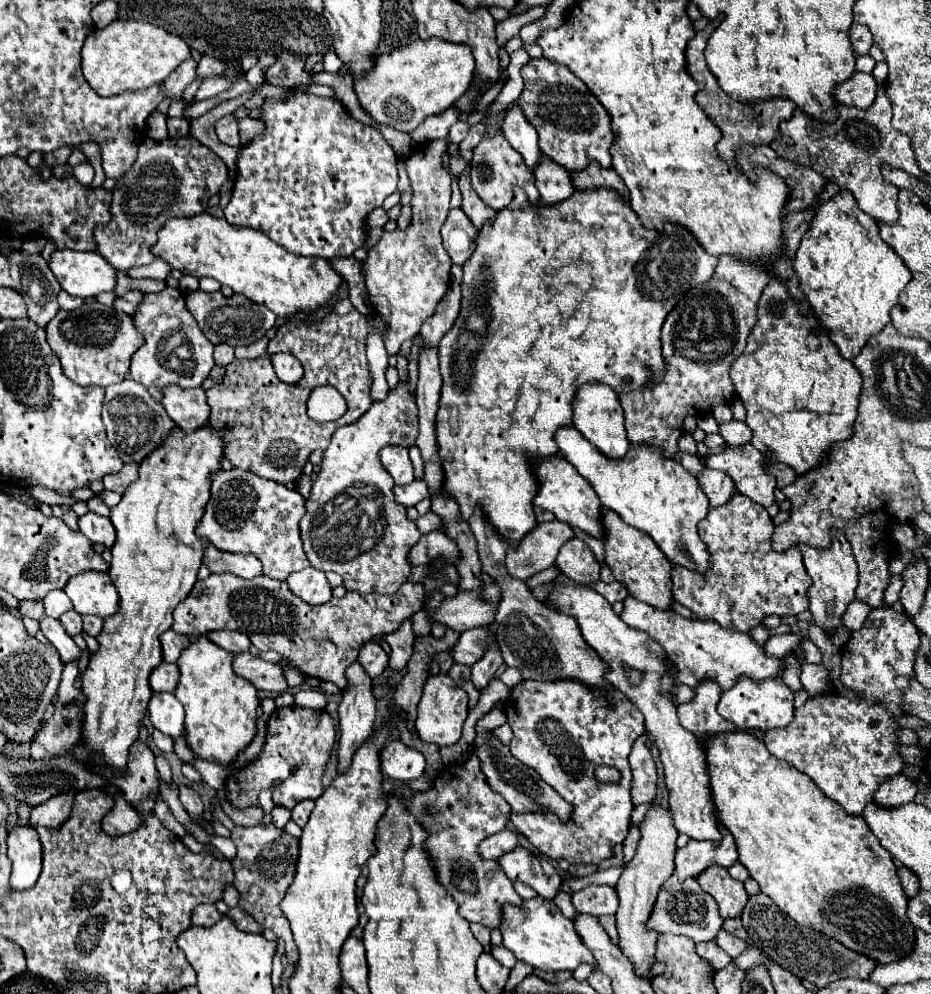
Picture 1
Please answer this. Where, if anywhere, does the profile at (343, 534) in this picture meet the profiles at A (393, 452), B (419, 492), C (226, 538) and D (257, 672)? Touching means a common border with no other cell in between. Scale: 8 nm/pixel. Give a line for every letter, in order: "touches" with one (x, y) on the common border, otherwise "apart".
A: touches (382, 462)
B: touches (394, 498)
C: touches (300, 534)
D: apart

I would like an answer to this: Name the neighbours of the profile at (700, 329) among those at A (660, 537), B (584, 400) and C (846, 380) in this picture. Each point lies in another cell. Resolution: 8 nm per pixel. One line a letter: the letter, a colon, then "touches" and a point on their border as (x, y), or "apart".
A: touches (654, 448)
B: touches (624, 422)
C: touches (746, 340)

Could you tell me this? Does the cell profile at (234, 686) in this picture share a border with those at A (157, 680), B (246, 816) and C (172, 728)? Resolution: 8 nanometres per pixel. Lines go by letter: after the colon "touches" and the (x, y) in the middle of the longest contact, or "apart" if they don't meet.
A: touches (178, 678)
B: apart
C: touches (183, 710)

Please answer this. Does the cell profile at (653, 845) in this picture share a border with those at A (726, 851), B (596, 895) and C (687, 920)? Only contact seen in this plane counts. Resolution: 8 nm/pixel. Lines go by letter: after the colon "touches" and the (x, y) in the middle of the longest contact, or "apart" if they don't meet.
A: touches (674, 861)
B: touches (617, 900)
C: touches (653, 907)

